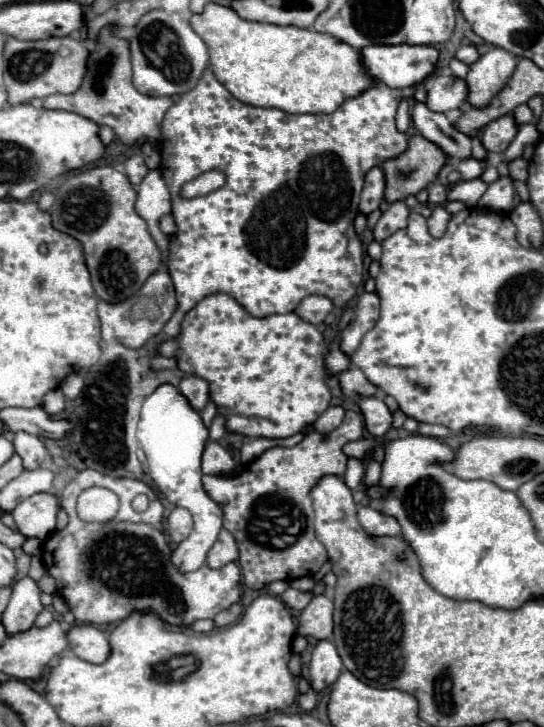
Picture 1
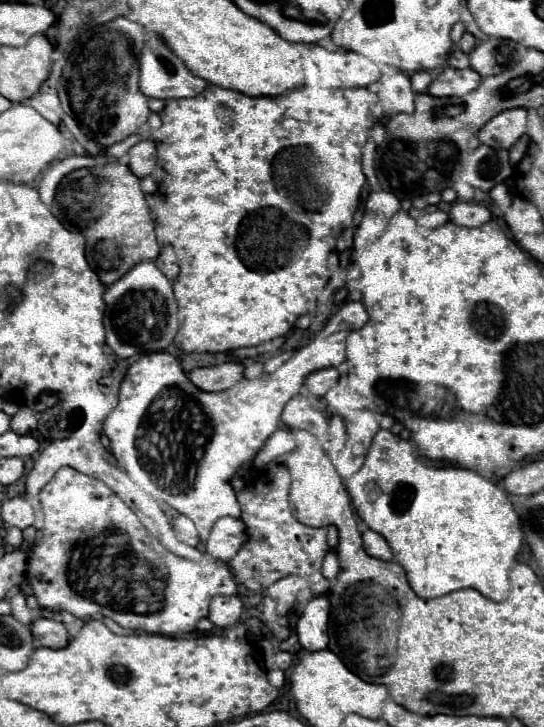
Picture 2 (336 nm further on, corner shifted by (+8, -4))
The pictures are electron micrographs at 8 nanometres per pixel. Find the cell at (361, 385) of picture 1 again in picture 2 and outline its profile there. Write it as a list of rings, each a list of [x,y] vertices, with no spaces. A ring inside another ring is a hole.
[[[326,368],[326,370],[318,370],[314,374],[308,376],[306,380],[306,388],[314,394],[314,396],[326,396],[326,392],[340,380],[340,372],[338,368]]]

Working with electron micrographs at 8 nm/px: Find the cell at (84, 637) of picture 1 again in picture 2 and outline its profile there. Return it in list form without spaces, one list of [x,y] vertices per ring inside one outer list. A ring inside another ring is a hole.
[[[38,618],[32,624],[32,630],[34,630],[34,636],[36,636],[36,644],[42,646],[42,648],[60,650],[60,648],[66,648],[70,644],[70,640],[72,640],[68,630],[66,630],[66,624],[60,622],[60,620]]]

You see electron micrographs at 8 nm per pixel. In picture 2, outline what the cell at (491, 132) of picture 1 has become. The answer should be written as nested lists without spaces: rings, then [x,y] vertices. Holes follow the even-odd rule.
[[[514,108],[502,112],[500,116],[492,118],[478,134],[480,142],[490,148],[512,148],[514,142],[526,134],[526,110]]]

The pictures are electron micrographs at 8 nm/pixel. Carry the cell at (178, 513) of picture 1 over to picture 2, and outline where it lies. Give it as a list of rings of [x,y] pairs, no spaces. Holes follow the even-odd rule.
[[[178,514],[178,516],[174,518],[174,530],[176,530],[178,540],[182,540],[184,544],[188,544],[188,546],[198,546],[198,534],[196,534],[194,522],[192,522],[188,516]]]

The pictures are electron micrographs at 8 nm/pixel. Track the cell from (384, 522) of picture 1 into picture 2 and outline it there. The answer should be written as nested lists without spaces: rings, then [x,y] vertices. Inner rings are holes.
[[[366,530],[362,534],[362,540],[364,540],[364,550],[374,556],[374,558],[384,558],[384,560],[390,560],[392,558],[392,552],[390,552],[390,546],[388,542],[374,530]]]

